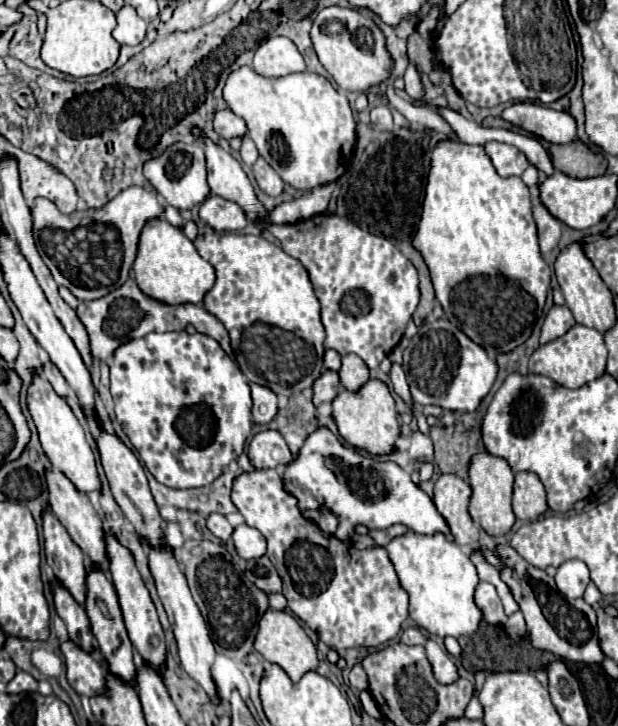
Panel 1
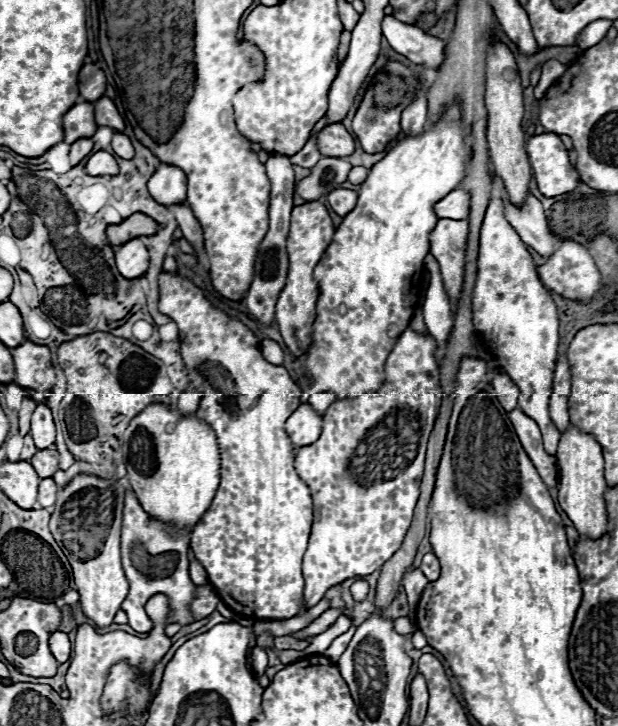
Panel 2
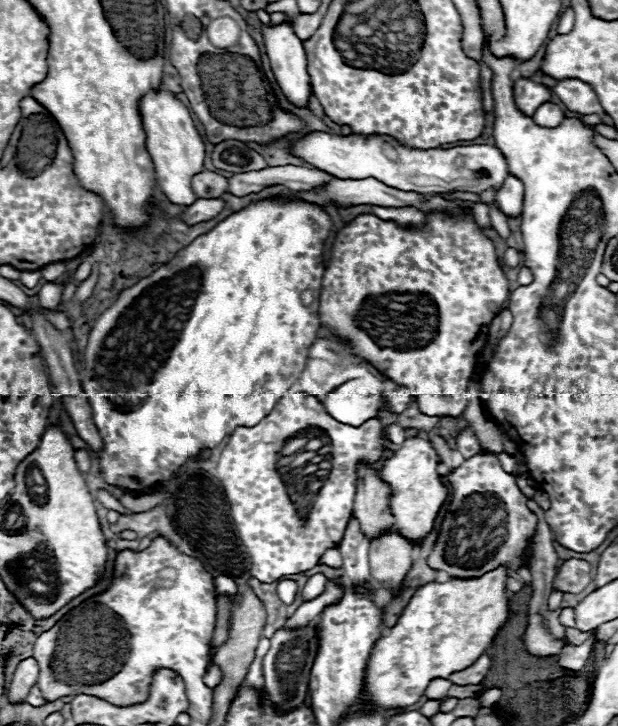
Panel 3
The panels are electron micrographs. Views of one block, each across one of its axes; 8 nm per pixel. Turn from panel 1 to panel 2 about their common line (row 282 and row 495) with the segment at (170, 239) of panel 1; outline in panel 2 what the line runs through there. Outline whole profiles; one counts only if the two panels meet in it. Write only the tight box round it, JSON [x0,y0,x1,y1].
[120,404,220,528]

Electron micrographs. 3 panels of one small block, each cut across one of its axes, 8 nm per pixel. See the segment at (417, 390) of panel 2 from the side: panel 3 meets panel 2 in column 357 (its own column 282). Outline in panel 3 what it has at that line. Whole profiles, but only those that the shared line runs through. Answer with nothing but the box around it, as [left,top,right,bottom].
[216,392,384,582]

